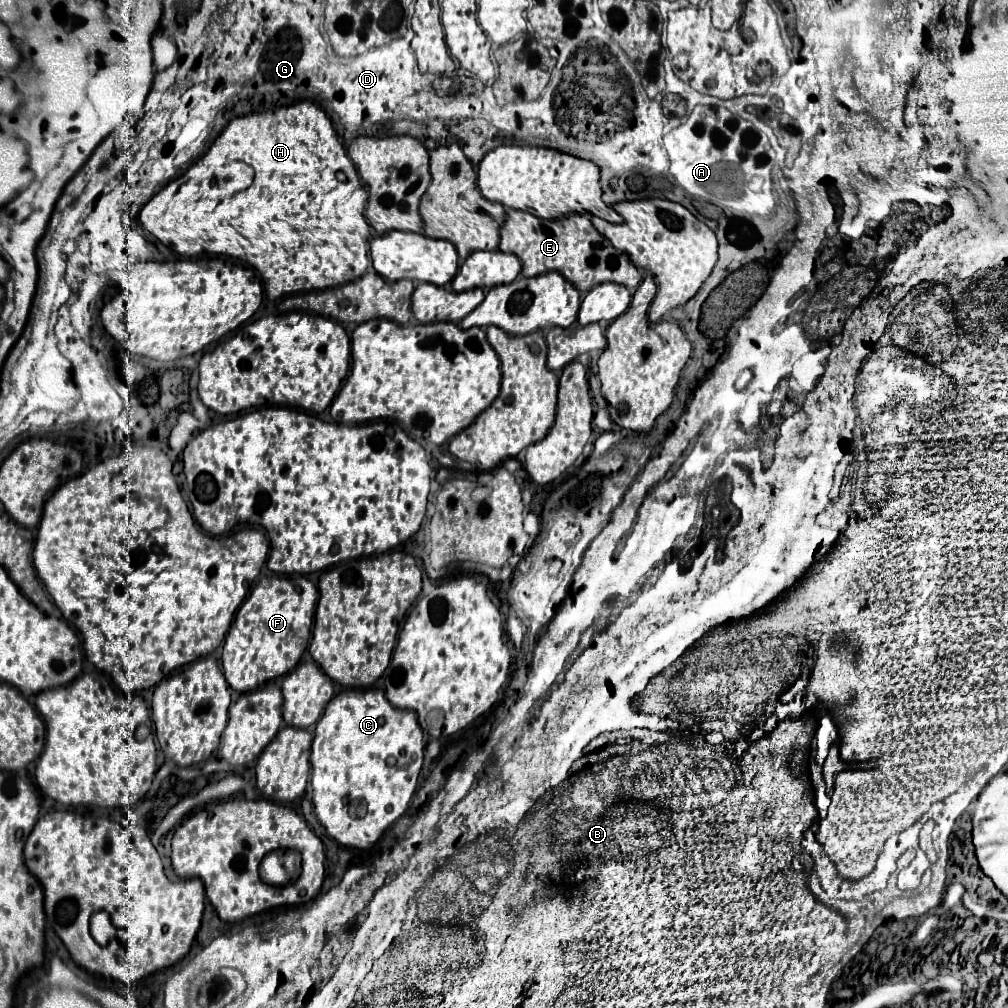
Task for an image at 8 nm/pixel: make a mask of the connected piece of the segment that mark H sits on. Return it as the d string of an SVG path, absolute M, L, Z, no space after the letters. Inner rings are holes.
M300 101L296 105L290 107L278 107L274 111L262 111L262 113L248 113L244 117L236 117L232 119L226 129L216 137L216 141L212 143L212 147L206 151L206 155L202 159L198 159L196 163L192 163L184 175L172 179L168 185L164 185L140 211L138 219L142 223L144 229L148 229L156 239L160 239L162 243L174 247L180 255L186 257L196 257L196 255L220 255L220 257L228 257L234 261L240 261L252 269L256 269L262 275L264 281L264 291L268 295L268 299L278 299L282 295L290 295L290 293L298 293L298 291L318 291L318 289L328 289L334 285L342 285L342 283L350 283L360 279L368 267L370 267L370 257L368 257L368 239L370 239L370 225L364 219L364 203L366 203L366 185L362 183L362 179L356 173L356 167L352 165L352 161L348 159L342 143L336 137L336 131L330 123L330 119L326 117L324 109L318 107L312 101ZM226 161L244 161L254 169L254 181L248 189L238 191L234 195L220 195L220 187L218 187L218 173L224 167Z

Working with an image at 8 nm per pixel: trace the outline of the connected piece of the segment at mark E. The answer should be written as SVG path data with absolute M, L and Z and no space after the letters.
M506 209L506 221L500 231L500 251L514 253L522 261L524 277L558 271L572 285L576 285L578 291L588 291L604 281L636 289L642 281L642 271L628 261L628 255L614 249L608 239L594 229L592 221L578 213L562 219L540 219L526 211Z

